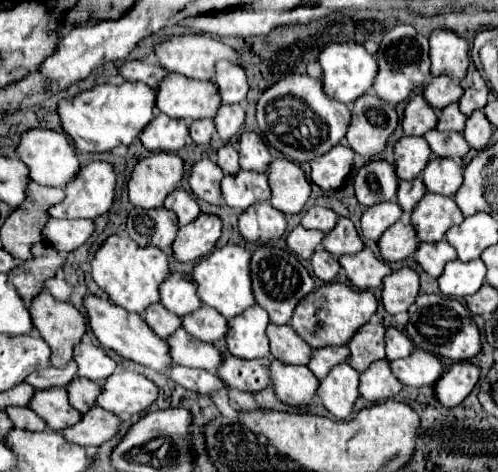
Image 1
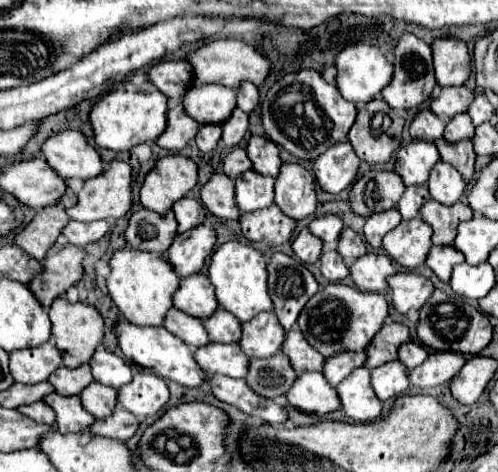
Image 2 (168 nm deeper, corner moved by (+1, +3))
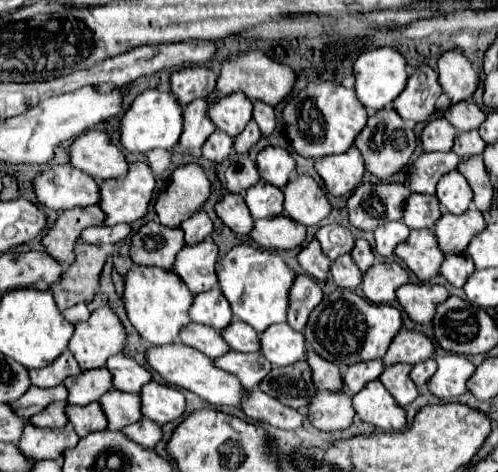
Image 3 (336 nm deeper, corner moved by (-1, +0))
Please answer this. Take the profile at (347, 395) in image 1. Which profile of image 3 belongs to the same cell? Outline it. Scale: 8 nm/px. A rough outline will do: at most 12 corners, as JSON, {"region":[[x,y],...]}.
{"region":[[379,380],[353,396],[363,422],[403,430],[405,410]]}

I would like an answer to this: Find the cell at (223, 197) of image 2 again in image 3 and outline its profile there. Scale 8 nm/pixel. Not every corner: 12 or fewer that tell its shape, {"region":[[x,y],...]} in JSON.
{"region":[[227,194],[215,212],[233,232],[247,236],[255,220],[243,196]]}

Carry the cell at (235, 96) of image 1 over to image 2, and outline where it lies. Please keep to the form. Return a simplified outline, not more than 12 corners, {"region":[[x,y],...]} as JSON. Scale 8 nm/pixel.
{"region":[[243,81],[237,89],[237,107],[245,113],[259,103],[257,87]]}

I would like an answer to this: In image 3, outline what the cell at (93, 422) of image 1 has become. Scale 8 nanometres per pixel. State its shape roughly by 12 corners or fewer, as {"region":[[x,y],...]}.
{"region":[[149,418],[123,428],[137,444],[153,450],[163,430]]}

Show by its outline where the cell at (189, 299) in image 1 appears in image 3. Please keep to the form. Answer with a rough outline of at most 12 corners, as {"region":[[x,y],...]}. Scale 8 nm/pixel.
{"region":[[219,286],[195,296],[193,322],[223,330],[233,322]]}

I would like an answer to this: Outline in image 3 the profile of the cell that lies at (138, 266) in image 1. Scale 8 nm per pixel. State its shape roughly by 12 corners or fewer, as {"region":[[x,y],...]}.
{"region":[[133,266],[125,310],[151,346],[191,324],[193,294],[161,268]]}

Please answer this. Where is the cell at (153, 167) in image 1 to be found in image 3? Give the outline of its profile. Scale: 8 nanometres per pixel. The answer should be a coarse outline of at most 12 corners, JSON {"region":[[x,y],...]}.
{"region":[[199,164],[173,172],[155,212],[179,228],[199,212],[211,182]]}

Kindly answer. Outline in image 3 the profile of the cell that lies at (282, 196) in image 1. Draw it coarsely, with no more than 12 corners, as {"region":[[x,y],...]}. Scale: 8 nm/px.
{"region":[[307,174],[285,186],[285,214],[313,226],[331,214],[319,184]]}

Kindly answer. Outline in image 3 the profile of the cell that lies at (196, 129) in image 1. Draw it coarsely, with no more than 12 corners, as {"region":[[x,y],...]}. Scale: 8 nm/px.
{"region":[[215,130],[203,144],[203,158],[223,162],[233,152],[233,138]]}

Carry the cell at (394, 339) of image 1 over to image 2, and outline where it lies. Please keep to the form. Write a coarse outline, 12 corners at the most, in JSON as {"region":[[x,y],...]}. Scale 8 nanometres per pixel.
{"region":[[417,341],[399,347],[399,361],[407,369],[421,365],[429,351]]}

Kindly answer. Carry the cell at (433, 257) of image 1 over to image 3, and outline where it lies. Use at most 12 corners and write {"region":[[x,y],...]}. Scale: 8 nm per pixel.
{"region":[[467,254],[445,256],[441,274],[463,288],[475,272]]}

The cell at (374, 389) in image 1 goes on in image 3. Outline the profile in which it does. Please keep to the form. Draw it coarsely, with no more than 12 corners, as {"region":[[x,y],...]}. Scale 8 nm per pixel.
{"region":[[393,364],[379,378],[401,406],[419,394],[409,364]]}

